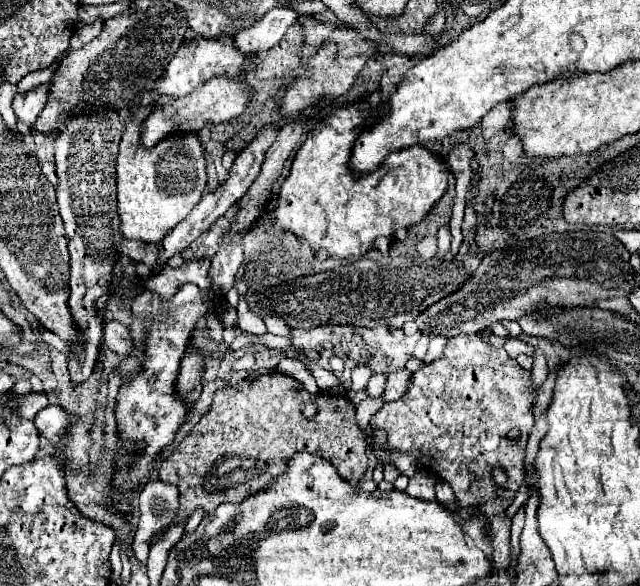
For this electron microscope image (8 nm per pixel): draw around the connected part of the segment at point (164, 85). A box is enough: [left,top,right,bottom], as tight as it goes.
[152,37,244,97]

